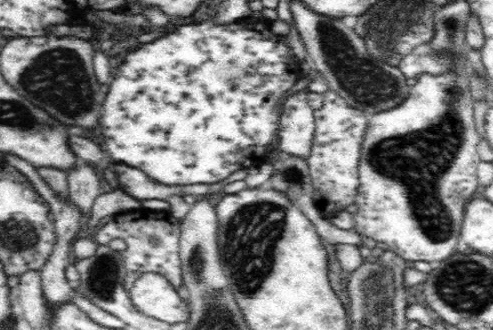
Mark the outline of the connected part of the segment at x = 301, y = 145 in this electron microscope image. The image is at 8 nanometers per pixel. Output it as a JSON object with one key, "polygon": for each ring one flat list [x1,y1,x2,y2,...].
{"polygon":[[302,94,288,96,280,116,277,147,293,157,307,160,313,149,315,127,314,108,307,97]]}

